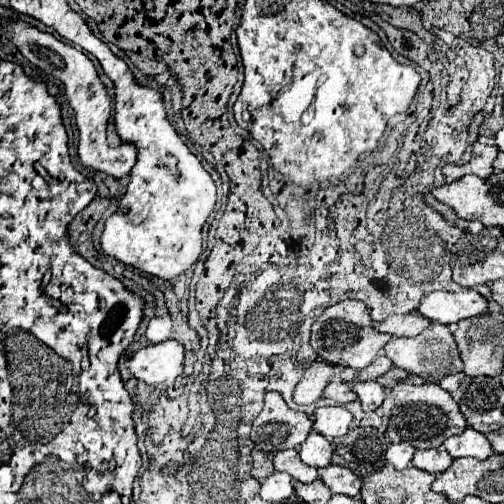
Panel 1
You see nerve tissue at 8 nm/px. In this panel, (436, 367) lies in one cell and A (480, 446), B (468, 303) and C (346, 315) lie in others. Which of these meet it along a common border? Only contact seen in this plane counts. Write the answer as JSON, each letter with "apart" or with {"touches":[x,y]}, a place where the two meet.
{"A":"apart","B":{"touches":[442,323]},"C":{"touches":[386,344]}}

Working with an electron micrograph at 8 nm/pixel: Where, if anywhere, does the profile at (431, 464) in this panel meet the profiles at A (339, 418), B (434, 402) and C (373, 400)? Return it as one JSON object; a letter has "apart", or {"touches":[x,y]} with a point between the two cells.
{"A":"apart","B":{"touches":[429,448]},"C":"apart"}

